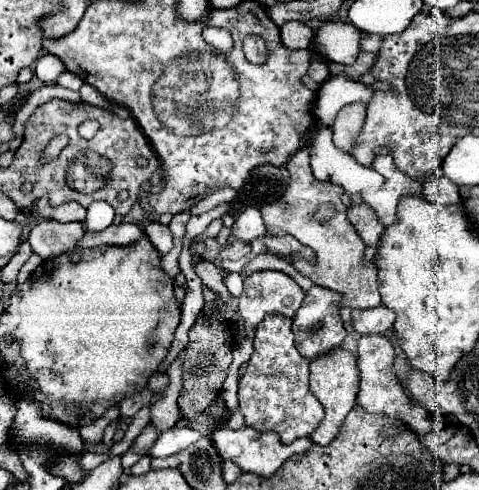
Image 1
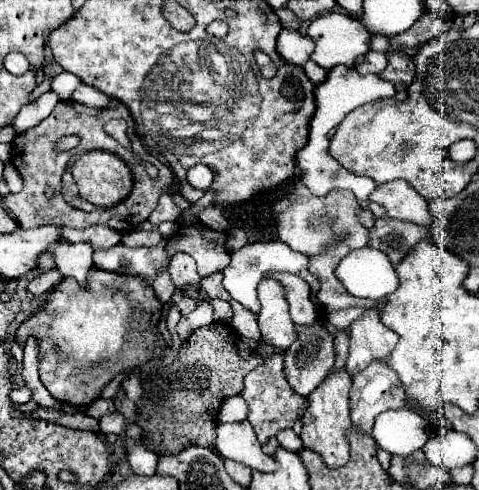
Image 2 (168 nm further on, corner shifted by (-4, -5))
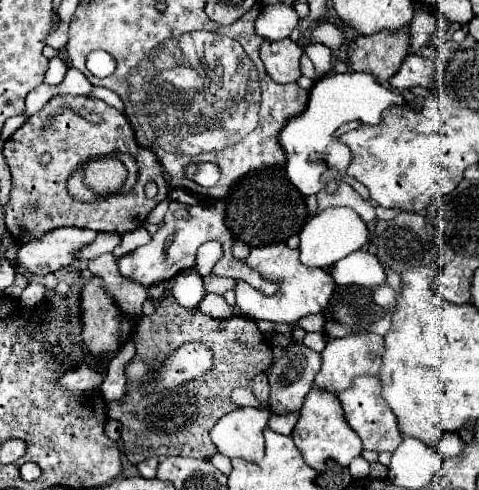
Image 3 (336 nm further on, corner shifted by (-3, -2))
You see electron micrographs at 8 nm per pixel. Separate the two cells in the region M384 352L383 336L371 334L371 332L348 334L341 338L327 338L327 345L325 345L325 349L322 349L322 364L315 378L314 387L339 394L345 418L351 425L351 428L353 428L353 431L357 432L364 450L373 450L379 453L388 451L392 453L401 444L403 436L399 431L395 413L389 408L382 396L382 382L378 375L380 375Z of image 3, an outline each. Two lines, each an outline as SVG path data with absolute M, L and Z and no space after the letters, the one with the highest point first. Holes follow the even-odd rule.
M371 332L348 334L341 338L327 338L327 345L322 349L322 364L315 378L314 387L340 394L354 382L356 376L378 376L384 352L383 336L371 334Z
M360 375L356 376L354 382L339 394L340 404L345 413L347 422L361 439L364 450L376 452L395 452L403 440L398 428L397 417L389 408L382 396L382 382L378 376Z

